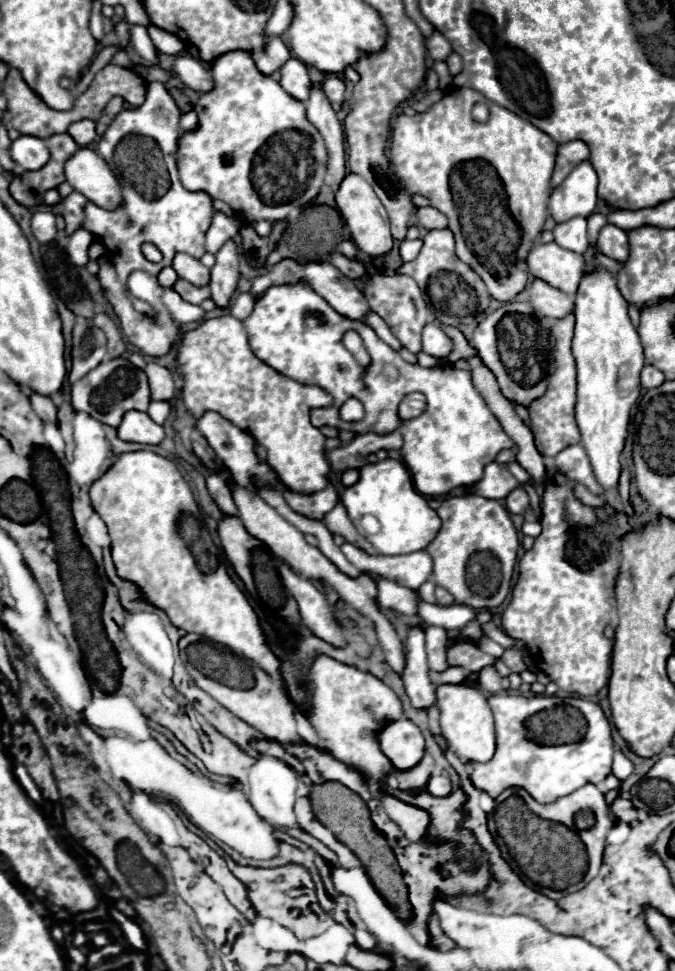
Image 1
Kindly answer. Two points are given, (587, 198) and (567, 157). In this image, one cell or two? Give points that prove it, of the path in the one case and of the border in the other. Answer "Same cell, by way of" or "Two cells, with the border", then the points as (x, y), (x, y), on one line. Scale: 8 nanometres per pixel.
Two cells, with the border (551, 190), (561, 185), (561, 182), (573, 171), (577, 164), (580, 164), (583, 160), (590, 159)

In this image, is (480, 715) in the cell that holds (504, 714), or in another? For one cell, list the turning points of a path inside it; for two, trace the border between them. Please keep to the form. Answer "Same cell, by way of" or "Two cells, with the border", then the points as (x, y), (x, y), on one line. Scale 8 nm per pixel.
Two cells, with the border (469, 762), (490, 762), (497, 749), (494, 716), (488, 703), (487, 695)

